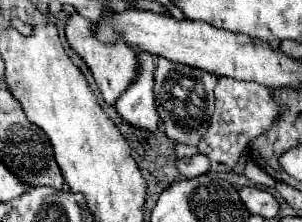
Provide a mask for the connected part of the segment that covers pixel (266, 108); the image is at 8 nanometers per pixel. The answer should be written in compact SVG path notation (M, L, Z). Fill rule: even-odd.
M219 78L214 89L214 97L215 111L211 122L219 123L219 131L207 131L207 136L199 142L197 148L201 154L209 156L213 172L231 172L247 144L273 126L273 122L281 116L283 106L273 98L269 88L235 78ZM239 98L245 98L245 108L239 106Z

